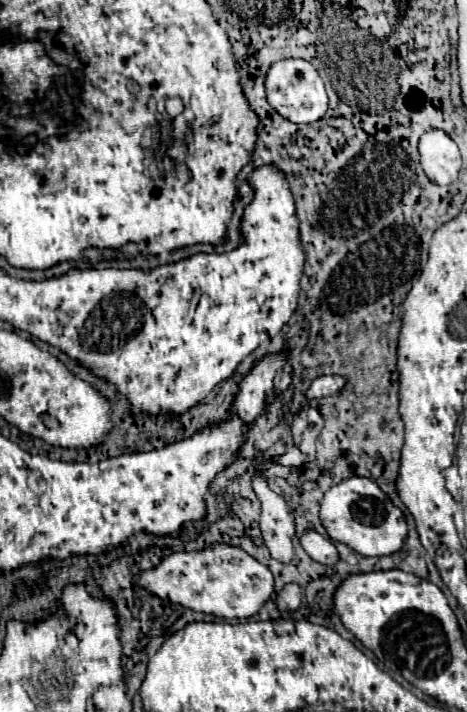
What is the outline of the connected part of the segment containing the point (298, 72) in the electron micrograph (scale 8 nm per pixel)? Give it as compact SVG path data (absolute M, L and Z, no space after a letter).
M282 59L270 65L266 75L266 97L268 103L286 119L292 123L312 123L324 117L328 109L328 97L324 83L320 81L320 75L308 61L304 59Z

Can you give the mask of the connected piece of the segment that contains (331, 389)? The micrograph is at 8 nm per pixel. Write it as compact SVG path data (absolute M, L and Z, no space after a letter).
M328 375L328 377L318 377L312 381L306 397L308 399L320 399L320 397L332 397L338 395L346 385L346 377L340 375Z

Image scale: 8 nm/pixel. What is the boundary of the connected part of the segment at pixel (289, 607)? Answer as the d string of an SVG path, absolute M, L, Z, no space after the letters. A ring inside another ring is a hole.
M284 585L282 591L276 593L276 607L280 611L296 611L300 607L302 593L298 585Z

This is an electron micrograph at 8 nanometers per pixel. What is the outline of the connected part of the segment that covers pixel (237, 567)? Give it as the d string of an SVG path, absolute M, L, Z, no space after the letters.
M210 545L204 551L180 551L164 557L156 569L144 571L138 585L170 603L224 619L246 619L256 615L274 593L274 577L240 547Z

